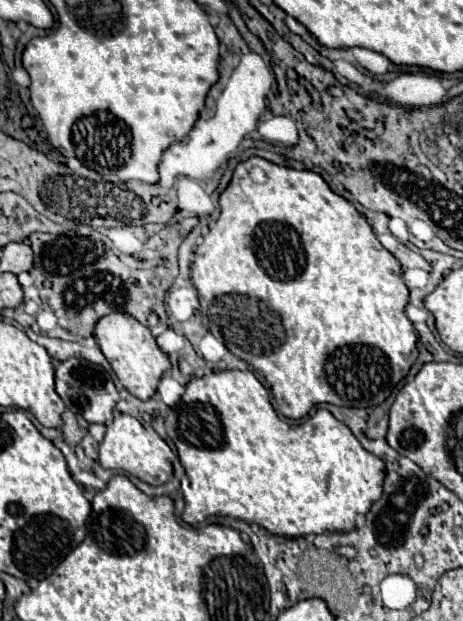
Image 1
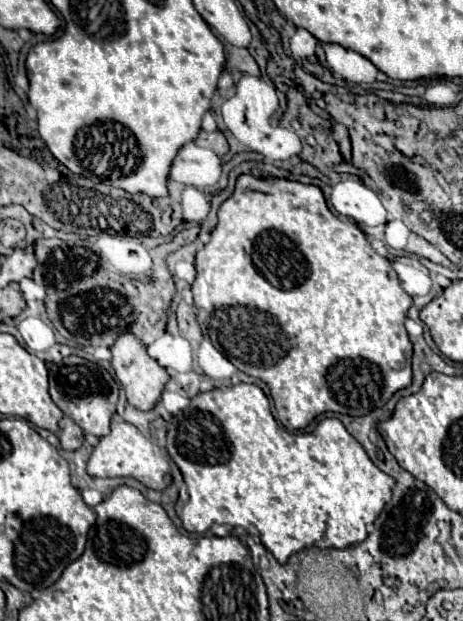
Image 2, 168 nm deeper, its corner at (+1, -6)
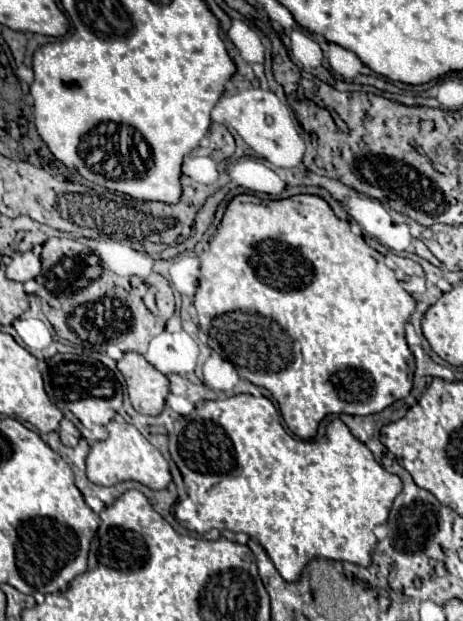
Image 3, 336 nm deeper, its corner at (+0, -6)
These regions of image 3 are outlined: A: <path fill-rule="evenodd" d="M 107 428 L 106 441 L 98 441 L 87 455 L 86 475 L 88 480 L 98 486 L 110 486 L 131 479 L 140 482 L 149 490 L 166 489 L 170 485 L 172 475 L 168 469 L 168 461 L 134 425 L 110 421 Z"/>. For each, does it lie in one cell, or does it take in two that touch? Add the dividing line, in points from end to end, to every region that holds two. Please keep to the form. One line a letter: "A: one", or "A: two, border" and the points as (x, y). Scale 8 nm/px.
A: one

